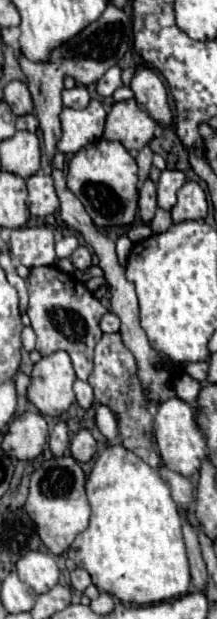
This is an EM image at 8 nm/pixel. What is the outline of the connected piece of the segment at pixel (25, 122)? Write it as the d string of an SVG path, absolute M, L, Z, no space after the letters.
M27 114L27 116L21 116L17 118L17 130L27 130L27 132L35 132L37 130L37 118L33 114Z

